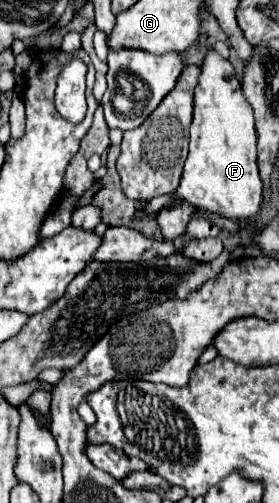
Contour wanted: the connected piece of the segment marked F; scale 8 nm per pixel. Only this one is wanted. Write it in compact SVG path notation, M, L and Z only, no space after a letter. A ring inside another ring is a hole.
M208 50L200 64L200 80L194 90L194 120L190 124L190 152L184 164L184 174L178 192L158 196L149 201L144 207L147 214L157 213L171 200L188 200L202 210L216 212L218 216L232 220L246 220L260 210L262 204L262 180L256 164L256 128L254 116L224 116L224 112L252 112L252 106L244 98L242 86L234 74L234 66L230 60L222 58L218 52Z

